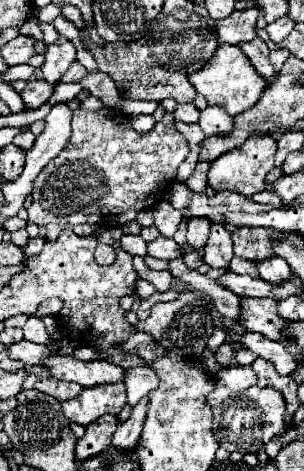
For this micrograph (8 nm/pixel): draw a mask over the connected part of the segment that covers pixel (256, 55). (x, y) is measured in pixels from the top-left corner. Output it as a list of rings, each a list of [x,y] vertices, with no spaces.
[[[254,37],[254,39],[248,41],[248,43],[240,43],[240,49],[246,53],[246,57],[250,59],[250,63],[254,65],[254,69],[256,69],[262,77],[270,79],[270,77],[274,75],[274,67],[272,67],[270,61],[268,61],[268,47],[266,47],[266,43],[264,43],[262,39]]]

